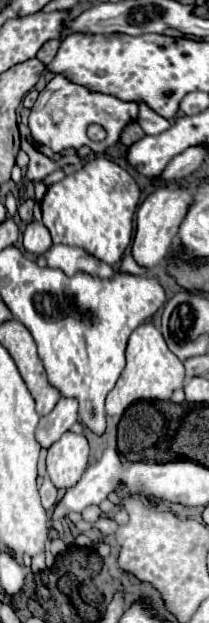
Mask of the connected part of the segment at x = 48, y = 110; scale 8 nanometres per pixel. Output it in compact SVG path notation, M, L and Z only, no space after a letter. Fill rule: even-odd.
M57 74L39 94L29 116L29 128L33 138L47 144L53 152L63 152L67 148L79 150L81 146L89 146L95 154L103 154L119 140L121 130L137 118L137 110L139 108L133 102L119 102L117 98L111 98L107 94L91 94L89 90L83 90L83 86L75 86L73 82L67 82L67 78ZM91 124L105 128L107 138L103 142L93 142L87 138L87 128Z

